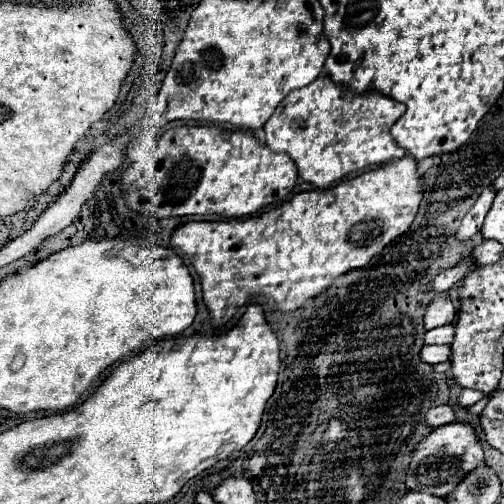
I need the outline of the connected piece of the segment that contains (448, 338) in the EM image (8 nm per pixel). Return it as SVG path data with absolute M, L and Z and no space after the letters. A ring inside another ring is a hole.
M444 324L438 328L432 328L426 332L424 342L426 344L452 344L454 340L454 332L456 332L456 324Z

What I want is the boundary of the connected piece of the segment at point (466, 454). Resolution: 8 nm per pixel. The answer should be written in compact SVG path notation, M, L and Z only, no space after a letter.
M468 422L438 426L416 446L406 474L406 486L416 492L446 496L456 488L456 484L460 484L460 480L464 480L468 472L476 470L480 464L484 464L484 452L476 430Z

